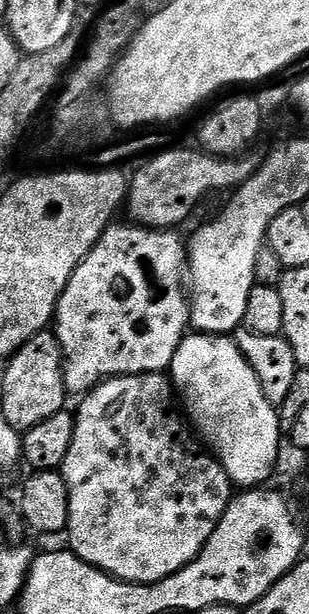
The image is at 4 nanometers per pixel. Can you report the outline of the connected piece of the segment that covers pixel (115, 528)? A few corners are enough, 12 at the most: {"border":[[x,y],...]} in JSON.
{"border":[[164,372],[82,396],[65,539],[124,583],[200,555],[233,498]]}

